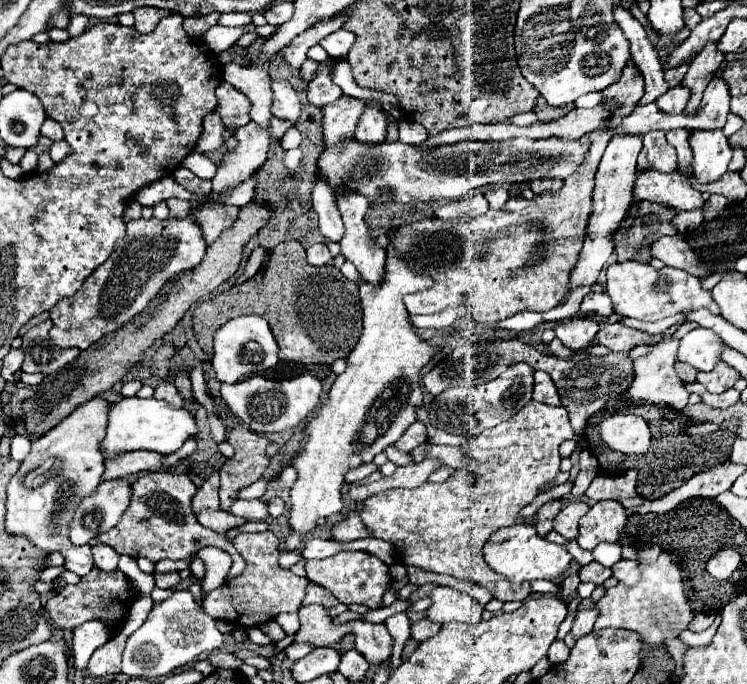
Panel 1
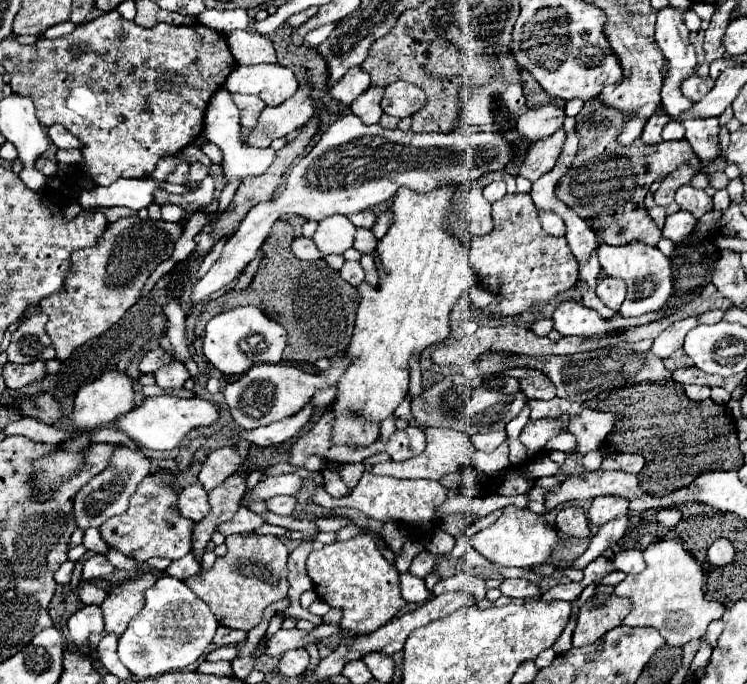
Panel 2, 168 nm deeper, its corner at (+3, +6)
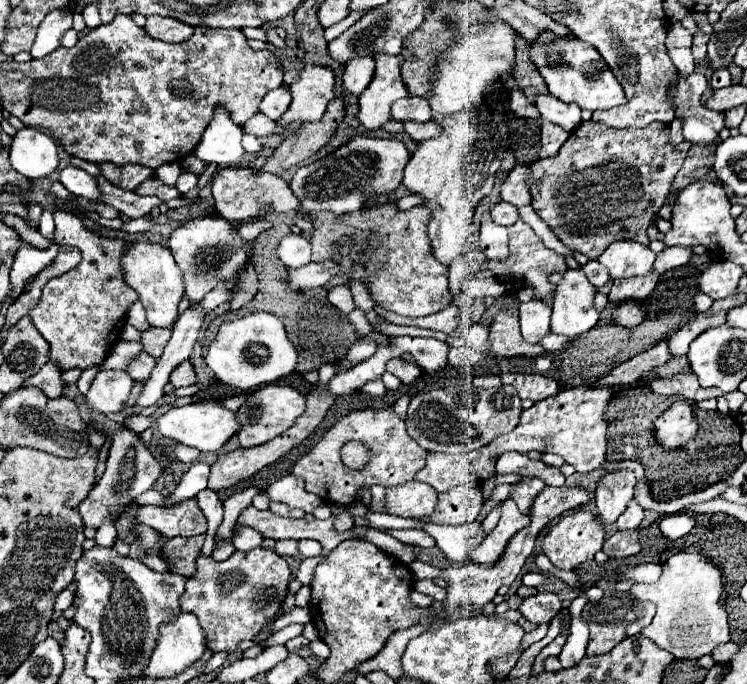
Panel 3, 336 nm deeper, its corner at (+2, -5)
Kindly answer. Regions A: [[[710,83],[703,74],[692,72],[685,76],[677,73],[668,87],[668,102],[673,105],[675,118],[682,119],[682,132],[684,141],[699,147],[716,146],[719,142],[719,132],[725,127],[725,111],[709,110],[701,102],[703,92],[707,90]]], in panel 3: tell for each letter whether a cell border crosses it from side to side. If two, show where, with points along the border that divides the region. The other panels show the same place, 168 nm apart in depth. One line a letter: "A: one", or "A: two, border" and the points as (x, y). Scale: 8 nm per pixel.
A: one

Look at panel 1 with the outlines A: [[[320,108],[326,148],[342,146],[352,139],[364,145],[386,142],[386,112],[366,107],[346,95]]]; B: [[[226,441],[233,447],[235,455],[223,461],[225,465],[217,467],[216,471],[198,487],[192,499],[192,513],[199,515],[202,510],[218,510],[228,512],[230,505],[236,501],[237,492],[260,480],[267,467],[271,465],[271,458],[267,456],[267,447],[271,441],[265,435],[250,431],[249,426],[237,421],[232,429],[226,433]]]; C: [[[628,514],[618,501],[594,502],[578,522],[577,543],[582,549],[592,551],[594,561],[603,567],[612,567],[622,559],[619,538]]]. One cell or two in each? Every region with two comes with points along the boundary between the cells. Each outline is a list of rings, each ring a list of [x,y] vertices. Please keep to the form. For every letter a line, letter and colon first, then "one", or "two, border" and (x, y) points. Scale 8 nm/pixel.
A: two, border (364, 106), (356, 124), (353, 138)
B: two, border (216, 470), (219, 477), (218, 497), (220, 507)
C: two, border (618, 542), (599, 542), (591, 550)

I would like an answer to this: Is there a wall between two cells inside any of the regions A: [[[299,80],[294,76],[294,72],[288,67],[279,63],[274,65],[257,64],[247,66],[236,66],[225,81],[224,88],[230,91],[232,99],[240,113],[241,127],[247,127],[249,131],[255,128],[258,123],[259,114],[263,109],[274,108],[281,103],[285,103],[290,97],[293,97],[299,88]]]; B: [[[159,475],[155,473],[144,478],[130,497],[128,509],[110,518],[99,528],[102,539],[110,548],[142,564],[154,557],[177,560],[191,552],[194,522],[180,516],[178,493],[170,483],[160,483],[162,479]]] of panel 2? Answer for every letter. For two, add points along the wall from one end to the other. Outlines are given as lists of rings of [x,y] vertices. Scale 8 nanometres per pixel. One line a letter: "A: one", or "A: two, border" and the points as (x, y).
A: two, border (232, 94), (253, 94), (267, 106)
B: one

